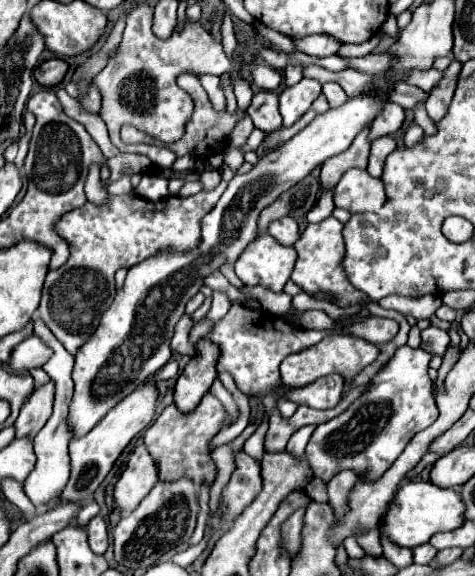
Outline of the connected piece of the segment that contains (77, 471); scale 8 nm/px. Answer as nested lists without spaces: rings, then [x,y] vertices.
[[[145,382],[143,386],[139,386],[135,392],[131,392],[131,396],[123,398],[87,436],[81,438],[73,438],[69,442],[69,456],[71,456],[71,480],[67,484],[67,488],[63,490],[61,500],[79,500],[85,502],[93,496],[93,492],[99,488],[99,484],[105,480],[105,476],[109,474],[109,470],[113,468],[113,462],[119,458],[119,454],[123,452],[123,448],[141,432],[145,430],[153,416],[155,416],[155,408],[157,408],[157,398],[159,392],[153,384]]]

